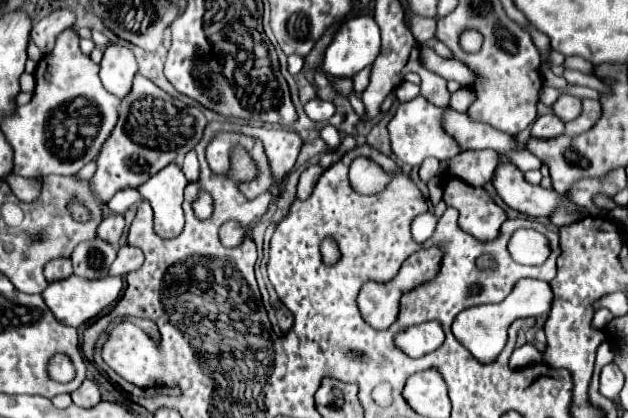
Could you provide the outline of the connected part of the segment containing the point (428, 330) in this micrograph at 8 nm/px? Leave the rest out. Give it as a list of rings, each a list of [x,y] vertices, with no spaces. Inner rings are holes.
[[[438,321],[424,322],[413,329],[405,329],[395,337],[397,347],[405,351],[409,357],[421,357],[431,352],[431,344],[439,344],[445,339],[445,334]]]

